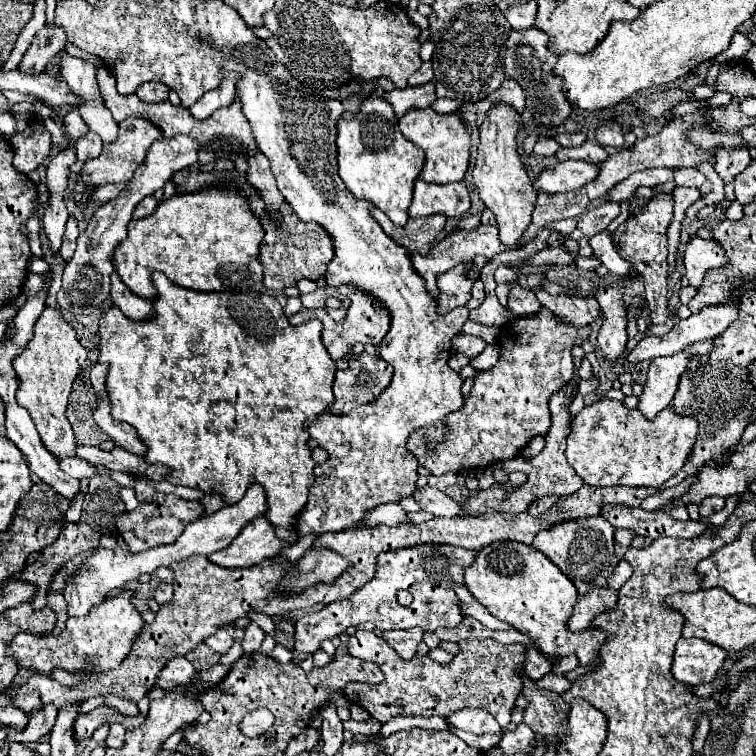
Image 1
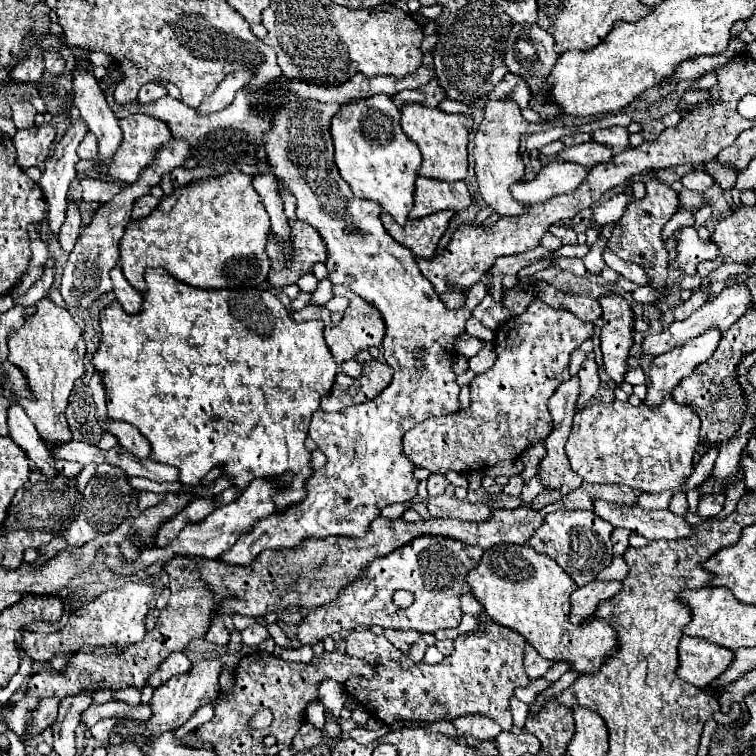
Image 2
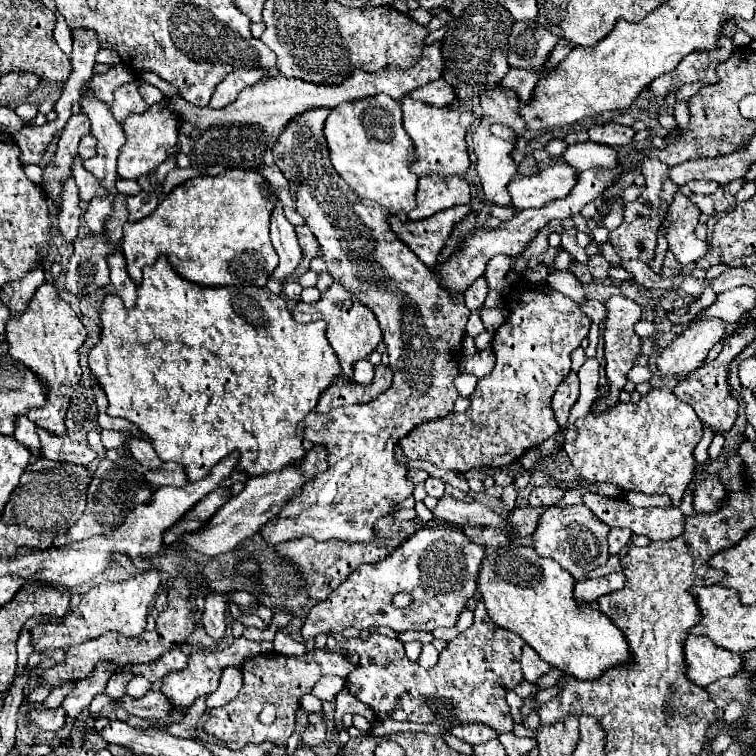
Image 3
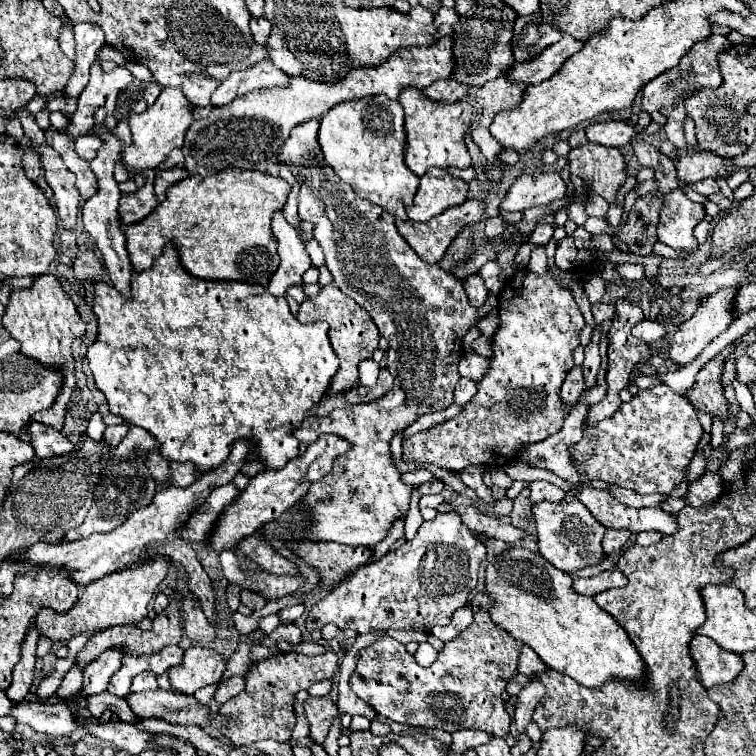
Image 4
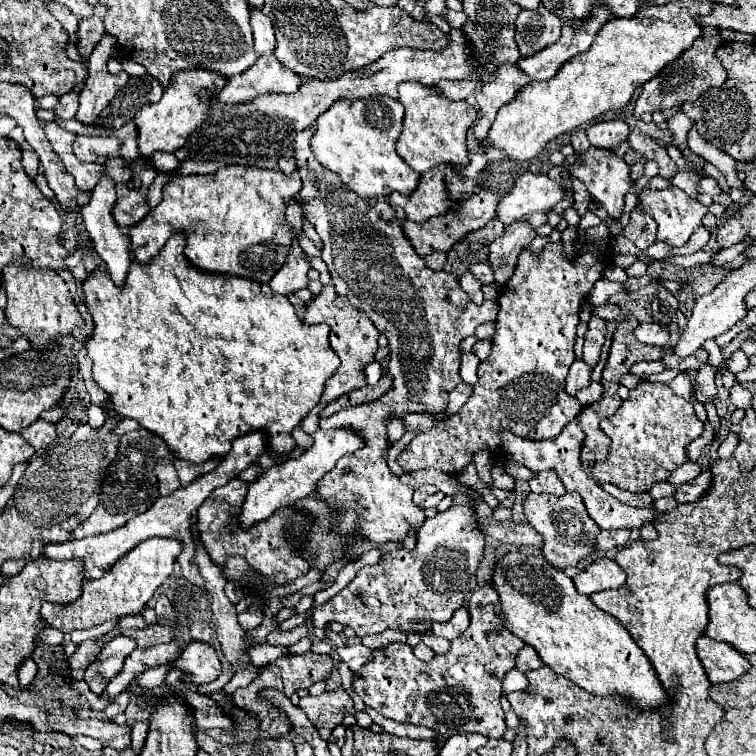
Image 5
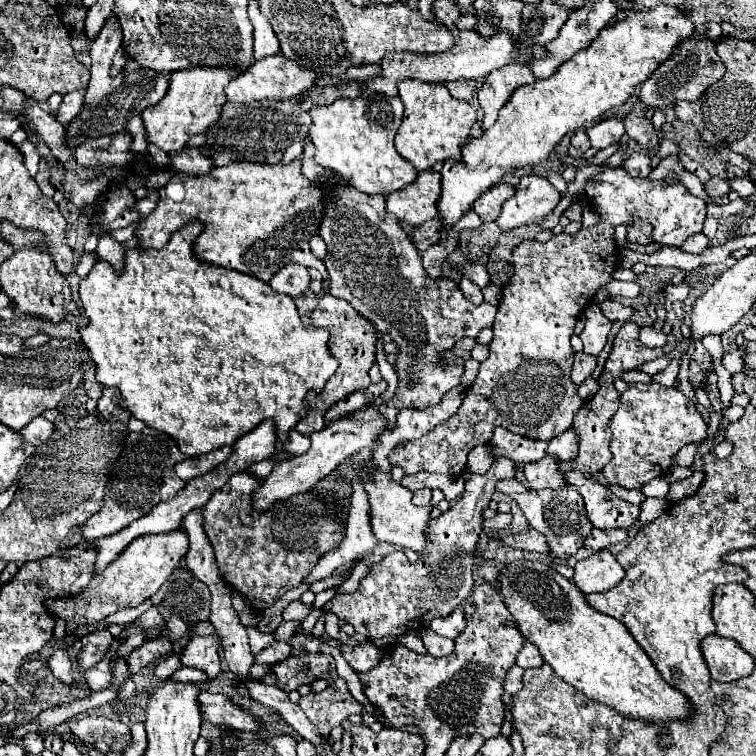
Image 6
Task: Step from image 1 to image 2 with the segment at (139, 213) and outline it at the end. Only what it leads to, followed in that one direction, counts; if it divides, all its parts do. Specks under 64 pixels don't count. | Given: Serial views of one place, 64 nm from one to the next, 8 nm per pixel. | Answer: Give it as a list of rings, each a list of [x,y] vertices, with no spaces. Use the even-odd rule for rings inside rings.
[[[146,194],[142,198],[138,198],[138,202],[134,204],[134,210],[132,210],[132,220],[140,220],[140,218],[146,218],[156,206],[158,206],[158,198],[154,198],[152,194]]]

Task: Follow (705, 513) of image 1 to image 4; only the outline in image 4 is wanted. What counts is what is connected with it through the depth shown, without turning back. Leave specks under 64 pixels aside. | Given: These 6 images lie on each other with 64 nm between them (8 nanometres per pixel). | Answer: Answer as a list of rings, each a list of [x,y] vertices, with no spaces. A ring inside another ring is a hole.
[[[708,472],[688,486],[688,504],[694,508],[706,508],[716,502],[722,494],[722,476],[718,472]]]

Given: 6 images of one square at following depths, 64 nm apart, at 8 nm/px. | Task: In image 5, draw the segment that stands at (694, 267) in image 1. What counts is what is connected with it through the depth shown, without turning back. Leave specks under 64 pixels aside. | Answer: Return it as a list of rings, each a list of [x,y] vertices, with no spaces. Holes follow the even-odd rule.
[[[676,186],[666,190],[644,188],[638,204],[658,222],[658,240],[672,246],[684,246],[708,214],[704,204],[690,198]]]

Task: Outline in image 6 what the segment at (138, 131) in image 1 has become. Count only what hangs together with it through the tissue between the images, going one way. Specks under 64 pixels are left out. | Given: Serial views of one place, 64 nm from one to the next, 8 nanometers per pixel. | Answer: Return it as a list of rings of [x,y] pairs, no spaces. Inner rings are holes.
[[[188,68],[170,74],[166,96],[156,106],[150,106],[140,114],[146,128],[146,142],[164,152],[180,152],[190,136],[204,132],[216,122],[222,104],[226,102],[224,88],[238,74],[240,72],[234,68]]]

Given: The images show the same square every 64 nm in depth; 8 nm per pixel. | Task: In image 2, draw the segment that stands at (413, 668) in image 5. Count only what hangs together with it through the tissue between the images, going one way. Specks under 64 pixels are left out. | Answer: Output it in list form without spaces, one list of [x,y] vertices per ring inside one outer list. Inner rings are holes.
[[[480,620],[480,632],[456,638],[454,646],[454,654],[446,656],[440,664],[426,664],[424,660],[412,662],[406,654],[394,648],[382,634],[374,634],[370,630],[354,630],[346,638],[346,652],[366,660],[368,664],[374,664],[378,676],[372,680],[348,680],[344,684],[346,694],[382,722],[442,722],[466,714],[484,714],[498,722],[502,730],[510,730],[510,698],[514,696],[514,690],[518,686],[528,686],[530,682],[522,666],[526,640],[500,624]]]

